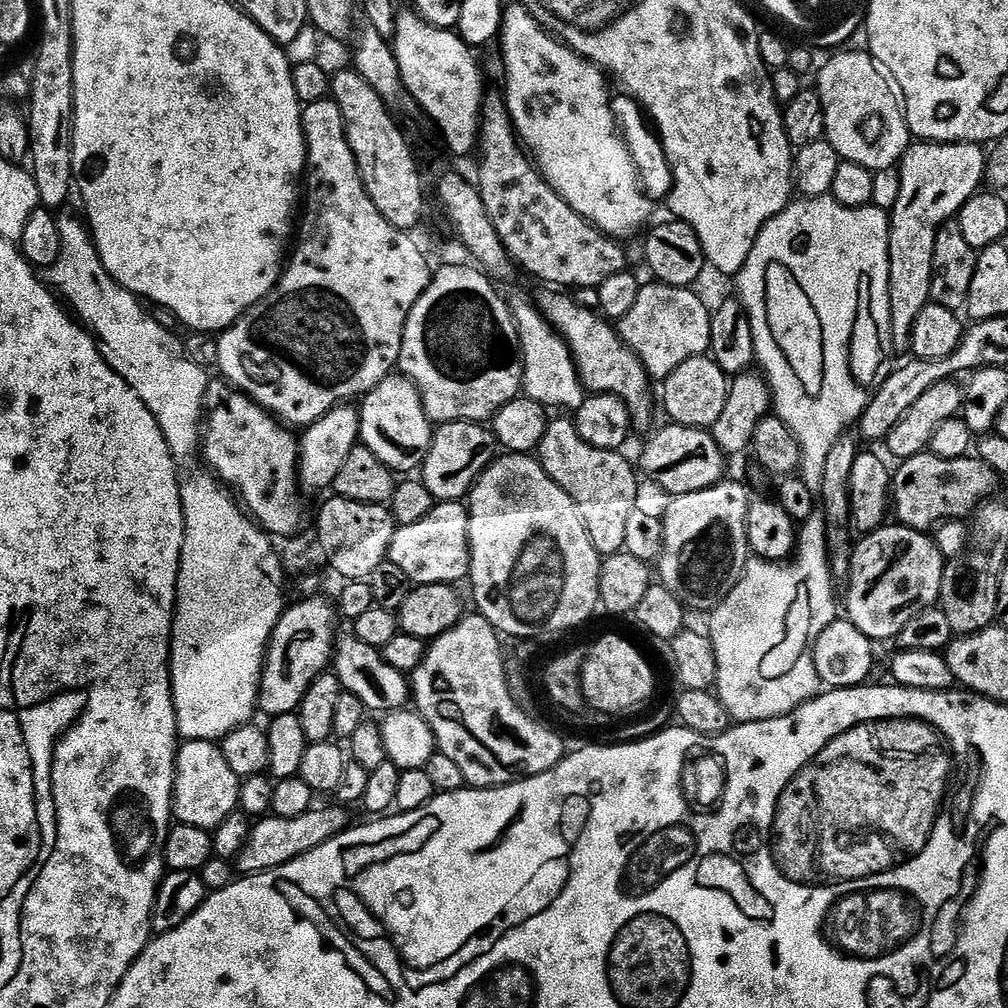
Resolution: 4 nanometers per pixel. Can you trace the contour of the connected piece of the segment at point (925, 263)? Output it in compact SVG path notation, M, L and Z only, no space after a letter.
M916 142L904 153L898 165L900 172L900 193L896 205L890 208L888 230L888 257L890 258L890 326L892 327L892 348L907 349L912 342L912 323L932 299L932 263L934 262L934 238L940 227L949 218L959 213L962 205L975 196L984 180L986 152L979 143L975 144L933 144Z

